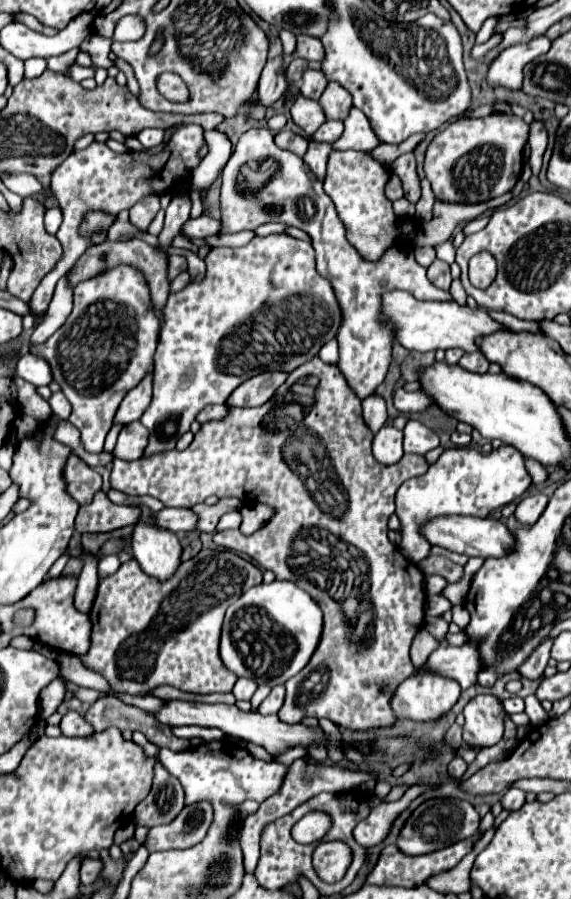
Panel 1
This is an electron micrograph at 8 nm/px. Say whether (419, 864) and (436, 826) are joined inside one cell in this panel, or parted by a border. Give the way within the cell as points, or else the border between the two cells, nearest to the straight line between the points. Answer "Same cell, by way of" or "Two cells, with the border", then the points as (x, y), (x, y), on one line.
Two cells, with the border (398, 846), (398, 849), (403, 851), (403, 854), (425, 855), (442, 850), (444, 847), (450, 847), (450, 845), (460, 841)

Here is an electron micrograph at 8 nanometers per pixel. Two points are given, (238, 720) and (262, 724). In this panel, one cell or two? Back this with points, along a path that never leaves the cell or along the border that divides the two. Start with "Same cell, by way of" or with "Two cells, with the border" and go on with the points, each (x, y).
Same cell, by way of (250, 725)

